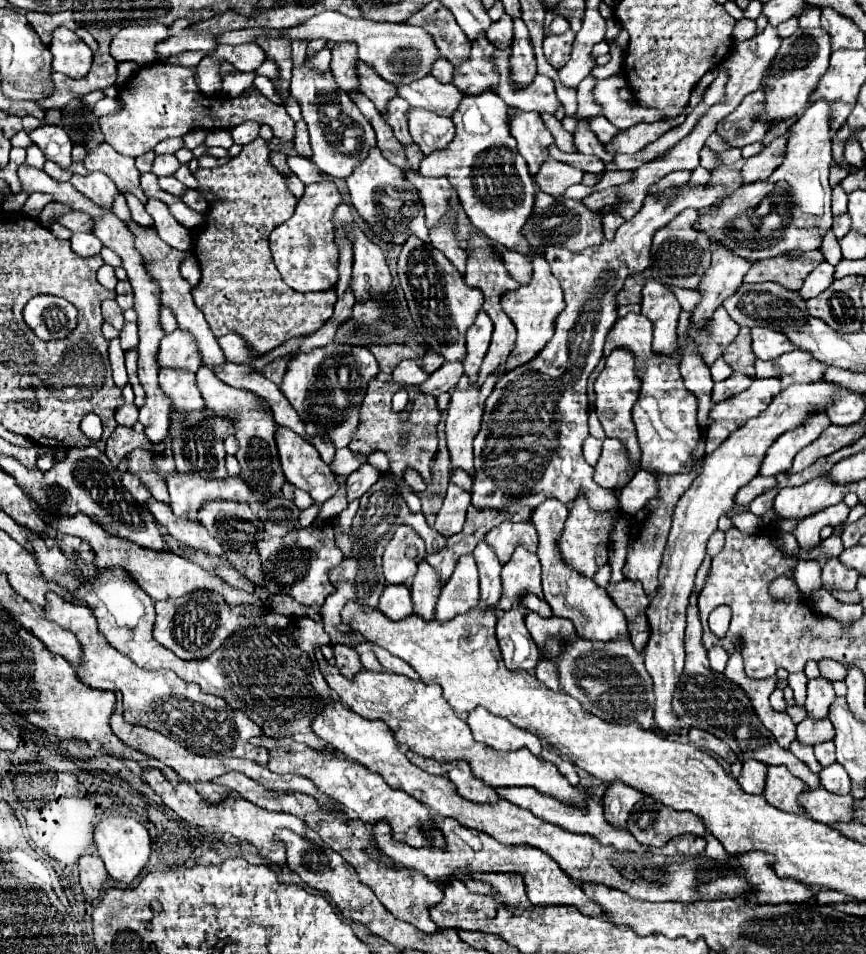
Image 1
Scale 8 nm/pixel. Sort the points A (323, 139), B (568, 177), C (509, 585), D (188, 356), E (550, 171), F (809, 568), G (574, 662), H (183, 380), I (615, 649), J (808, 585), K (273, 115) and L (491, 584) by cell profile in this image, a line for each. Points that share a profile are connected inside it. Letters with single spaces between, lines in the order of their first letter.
A
B E
C
D
F J
G I
H
K
L

